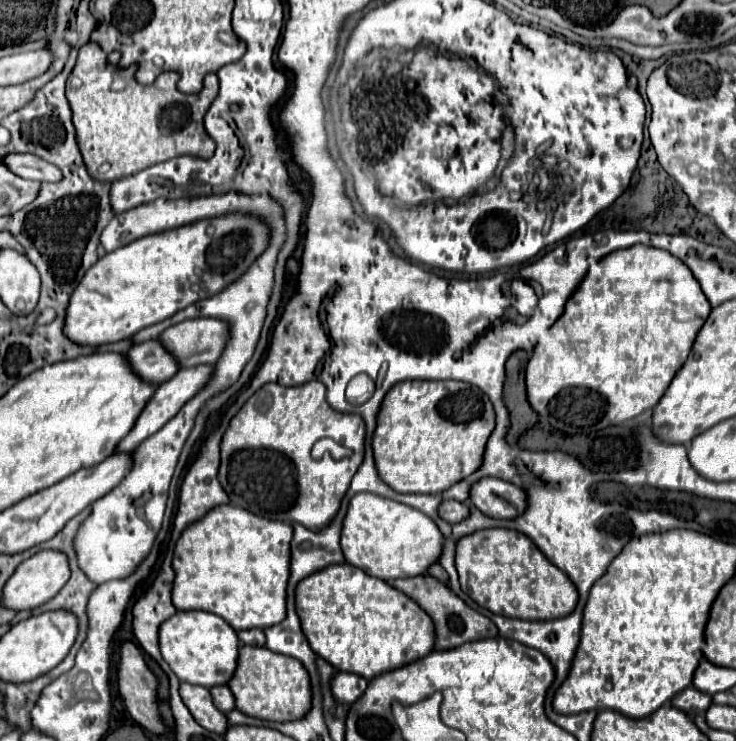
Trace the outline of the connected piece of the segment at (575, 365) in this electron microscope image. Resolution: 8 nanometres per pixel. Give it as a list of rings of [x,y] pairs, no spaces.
[[[634,245],[628,249],[620,249],[610,253],[608,257],[604,257],[600,261],[600,275],[592,277],[588,275],[586,281],[582,283],[582,287],[568,299],[562,317],[540,337],[532,359],[528,361],[526,367],[526,389],[528,389],[528,401],[530,405],[540,413],[540,417],[548,419],[552,427],[568,433],[568,435],[576,435],[582,431],[592,431],[592,429],[606,429],[608,423],[610,425],[620,425],[628,419],[634,419],[638,415],[642,415],[644,411],[650,411],[658,405],[658,401],[662,399],[662,393],[666,393],[670,381],[676,377],[678,369],[686,363],[686,357],[692,349],[694,337],[698,335],[698,329],[706,323],[706,317],[710,315],[712,305],[706,299],[706,295],[700,289],[700,283],[696,281],[696,277],[692,275],[692,271],[674,255],[670,255],[664,249],[656,249],[656,247],[644,247],[644,245]]]

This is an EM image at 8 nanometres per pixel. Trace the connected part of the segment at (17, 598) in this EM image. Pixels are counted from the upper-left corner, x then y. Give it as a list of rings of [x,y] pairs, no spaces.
[[[54,549],[38,551],[34,557],[22,561],[22,565],[18,565],[14,575],[8,579],[4,587],[4,605],[16,611],[40,607],[46,601],[50,601],[50,597],[54,597],[62,589],[62,585],[66,585],[68,579],[70,579],[70,565],[66,553],[54,553]]]

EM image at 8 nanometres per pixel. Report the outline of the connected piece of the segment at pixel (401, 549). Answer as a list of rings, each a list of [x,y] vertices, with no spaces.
[[[358,493],[350,501],[340,545],[346,563],[362,569],[370,577],[388,581],[426,575],[428,567],[438,563],[442,557],[444,535],[428,515],[410,505],[374,493]]]

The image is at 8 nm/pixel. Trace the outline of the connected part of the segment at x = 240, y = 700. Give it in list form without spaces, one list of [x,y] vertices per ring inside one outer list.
[[[242,645],[238,669],[230,679],[228,687],[234,693],[236,709],[256,719],[280,723],[298,721],[306,717],[312,709],[312,685],[304,665],[300,661],[294,661],[294,657],[274,653],[266,647]]]

